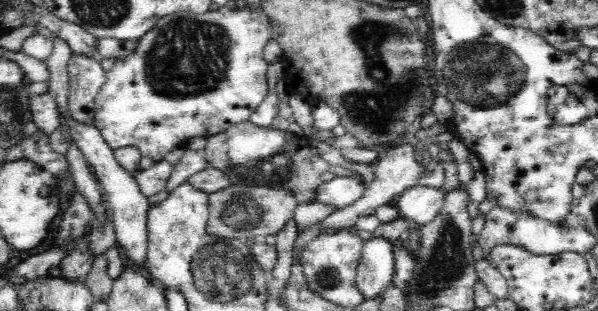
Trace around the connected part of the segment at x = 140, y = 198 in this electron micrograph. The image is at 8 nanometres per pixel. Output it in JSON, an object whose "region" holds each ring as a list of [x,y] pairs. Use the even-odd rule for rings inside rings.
{"region":[[[58,107],[60,125],[68,132],[68,136],[72,137],[72,142],[80,152],[84,152],[84,160],[88,162],[92,168],[92,172],[98,178],[99,183],[102,184],[102,189],[108,192],[106,203],[110,204],[108,207],[110,212],[114,212],[114,228],[116,229],[116,238],[120,242],[120,246],[124,246],[126,256],[130,262],[136,262],[140,268],[146,268],[148,239],[147,239],[147,212],[148,200],[138,190],[138,182],[134,179],[133,175],[120,163],[114,156],[113,148],[102,138],[100,130],[96,126],[88,126],[86,122],[72,119],[72,116],[63,116],[60,112],[61,108]]]}

